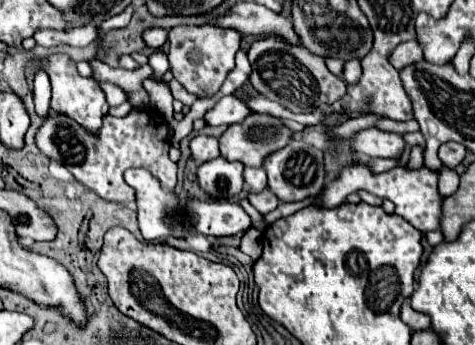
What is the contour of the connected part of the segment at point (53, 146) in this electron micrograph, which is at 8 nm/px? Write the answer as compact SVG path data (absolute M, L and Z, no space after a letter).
M148 108L148 112L132 110L128 118L114 118L106 114L100 134L88 134L88 130L84 130L66 114L56 114L50 110L50 114L42 118L42 126L36 132L36 146L48 158L64 164L78 182L82 182L86 188L92 188L108 202L136 200L136 192L132 192L132 188L124 182L124 172L128 168L146 168L166 190L174 190L176 186L178 168L168 156L168 122L152 108Z

